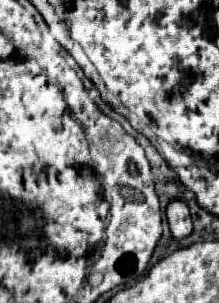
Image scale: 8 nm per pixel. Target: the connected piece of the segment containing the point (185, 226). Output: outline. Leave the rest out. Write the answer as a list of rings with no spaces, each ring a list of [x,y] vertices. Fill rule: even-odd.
[[[183,200],[169,202],[169,206],[167,206],[167,222],[169,222],[173,238],[177,238],[177,240],[187,238],[193,232],[191,214],[189,214],[189,208],[187,208],[187,204]]]

